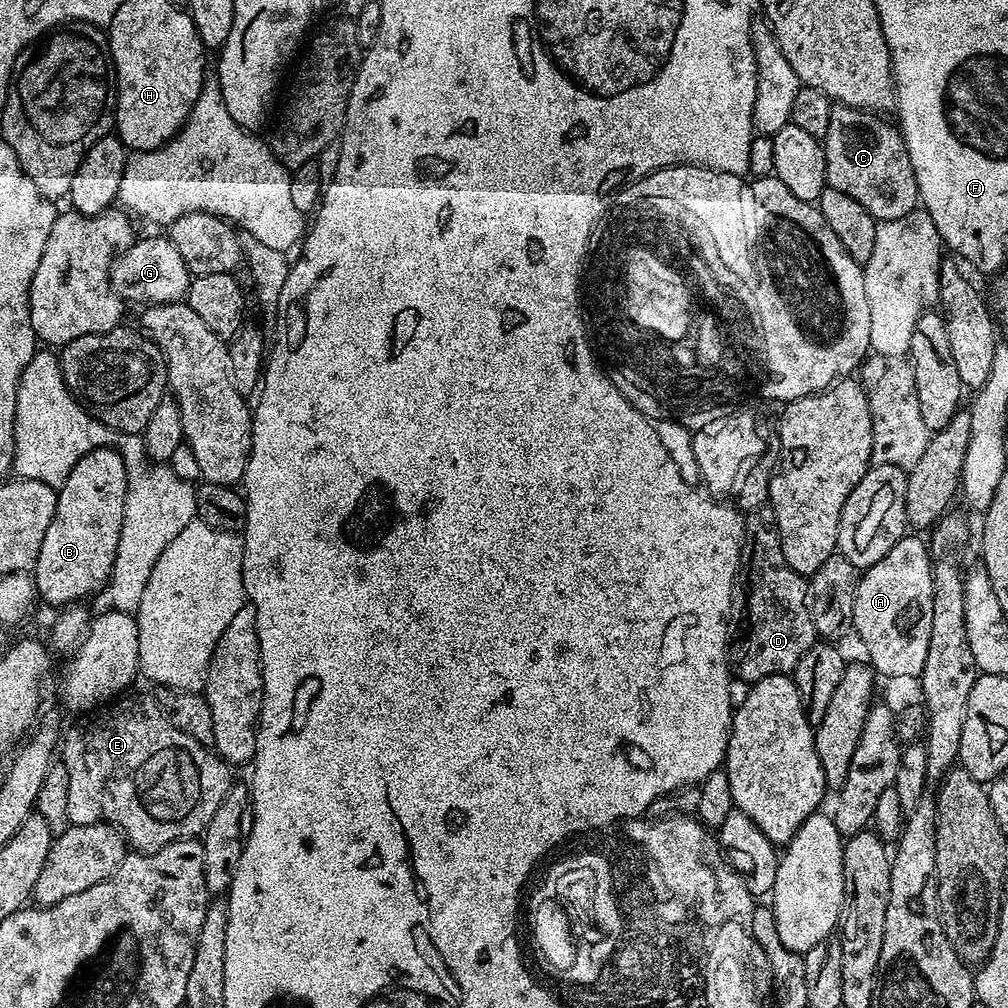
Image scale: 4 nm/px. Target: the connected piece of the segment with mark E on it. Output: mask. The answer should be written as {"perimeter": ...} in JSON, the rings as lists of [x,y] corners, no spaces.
{"perimeter":[[[125,695],[123,698],[109,703],[106,710],[104,710],[108,712],[101,711],[99,714],[96,714],[101,714],[101,716],[94,717],[85,728],[70,729],[68,737],[65,740],[63,737],[62,740],[62,762],[66,766],[66,774],[70,774],[70,794],[68,795],[69,821],[72,824],[98,824],[101,822],[113,824],[115,828],[119,828],[123,832],[125,841],[137,853],[143,854],[145,852],[162,850],[164,846],[173,844],[175,840],[190,840],[199,837],[210,822],[210,818],[214,818],[214,810],[218,810],[218,806],[222,806],[222,798],[226,798],[226,794],[232,789],[234,777],[232,777],[233,769],[225,761],[221,760],[219,755],[209,745],[199,744],[197,740],[190,738],[190,734],[178,730],[178,726],[171,724],[168,717],[164,715],[164,709],[160,707],[153,697],[151,700],[148,696],[132,695]]]}

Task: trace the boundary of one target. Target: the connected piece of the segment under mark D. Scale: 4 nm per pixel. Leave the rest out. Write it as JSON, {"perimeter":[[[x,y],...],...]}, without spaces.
{"perimeter":[[[765,506],[744,516],[744,552],[740,555],[743,575],[748,575],[748,633],[740,644],[740,649],[733,651],[730,664],[734,669],[735,679],[755,682],[767,676],[783,676],[795,673],[798,662],[810,646],[817,643],[814,630],[812,605],[808,595],[809,581],[799,576],[786,562],[782,554],[782,538],[778,530],[778,518],[770,506]]]}

